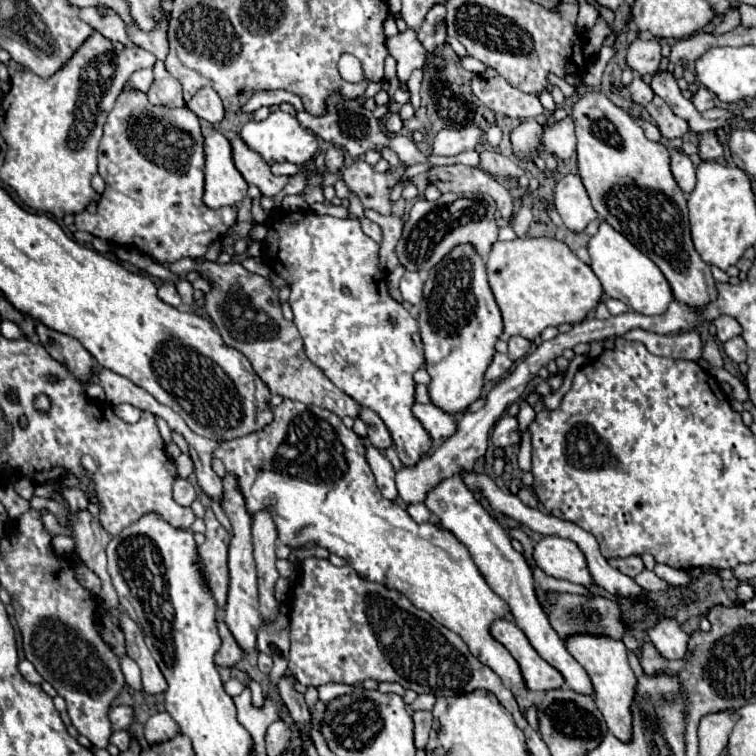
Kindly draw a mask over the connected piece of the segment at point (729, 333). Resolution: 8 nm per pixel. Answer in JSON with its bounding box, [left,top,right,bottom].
[713,317,741,343]

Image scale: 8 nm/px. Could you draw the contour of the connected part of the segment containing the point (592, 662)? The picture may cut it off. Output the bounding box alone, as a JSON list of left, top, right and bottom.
[567,635,637,743]

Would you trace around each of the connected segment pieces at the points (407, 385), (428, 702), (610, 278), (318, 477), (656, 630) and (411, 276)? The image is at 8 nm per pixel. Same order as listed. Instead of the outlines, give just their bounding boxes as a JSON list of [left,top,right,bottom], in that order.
[[265,211,431,467],[411,695,435,711],[587,221,675,315],[213,399,525,689],[649,619,689,659],[401,271,423,305]]

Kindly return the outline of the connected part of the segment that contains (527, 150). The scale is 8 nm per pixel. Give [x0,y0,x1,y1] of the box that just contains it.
[511,119,541,159]

